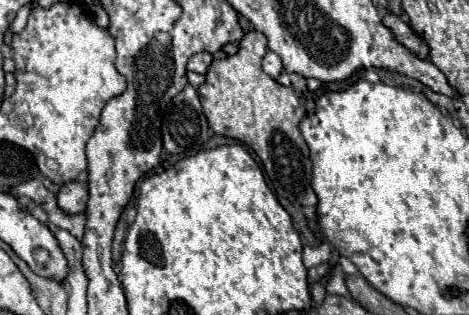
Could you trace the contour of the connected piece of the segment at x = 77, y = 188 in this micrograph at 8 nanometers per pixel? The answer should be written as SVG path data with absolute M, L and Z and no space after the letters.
M72 181L60 187L58 191L58 207L66 215L80 215L86 211L88 185L84 181Z

